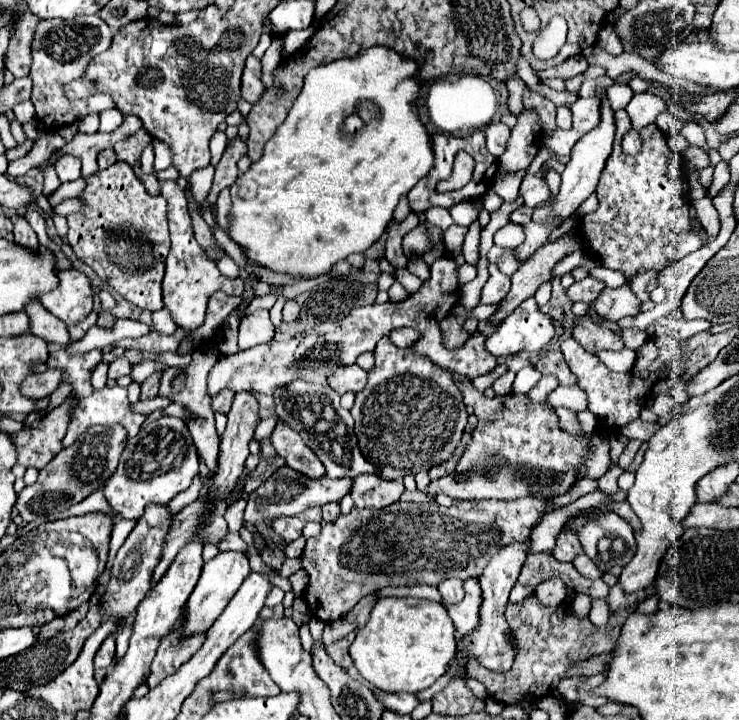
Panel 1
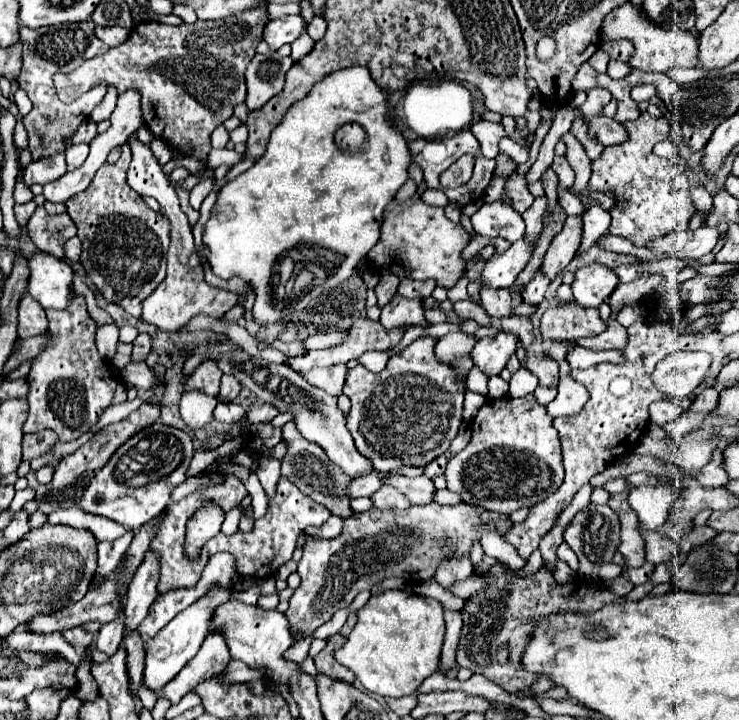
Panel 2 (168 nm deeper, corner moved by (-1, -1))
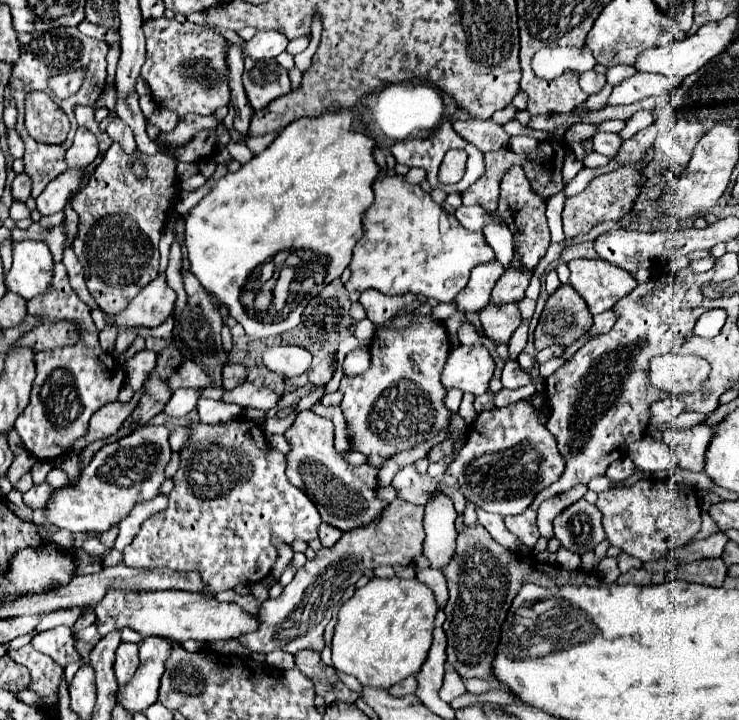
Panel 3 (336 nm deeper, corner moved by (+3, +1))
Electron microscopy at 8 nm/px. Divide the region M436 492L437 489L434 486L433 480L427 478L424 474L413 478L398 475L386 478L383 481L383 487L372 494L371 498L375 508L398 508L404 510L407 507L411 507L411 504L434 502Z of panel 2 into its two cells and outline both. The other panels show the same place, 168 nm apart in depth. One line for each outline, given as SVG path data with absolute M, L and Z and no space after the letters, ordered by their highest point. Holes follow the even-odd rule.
M424 474L413 478L400 475L393 476L386 478L383 484L399 489L408 498L410 504L434 502L434 496L437 492L433 480Z
M383 484L383 487L372 494L371 498L375 508L398 508L404 510L411 507L408 498L399 489L390 485Z

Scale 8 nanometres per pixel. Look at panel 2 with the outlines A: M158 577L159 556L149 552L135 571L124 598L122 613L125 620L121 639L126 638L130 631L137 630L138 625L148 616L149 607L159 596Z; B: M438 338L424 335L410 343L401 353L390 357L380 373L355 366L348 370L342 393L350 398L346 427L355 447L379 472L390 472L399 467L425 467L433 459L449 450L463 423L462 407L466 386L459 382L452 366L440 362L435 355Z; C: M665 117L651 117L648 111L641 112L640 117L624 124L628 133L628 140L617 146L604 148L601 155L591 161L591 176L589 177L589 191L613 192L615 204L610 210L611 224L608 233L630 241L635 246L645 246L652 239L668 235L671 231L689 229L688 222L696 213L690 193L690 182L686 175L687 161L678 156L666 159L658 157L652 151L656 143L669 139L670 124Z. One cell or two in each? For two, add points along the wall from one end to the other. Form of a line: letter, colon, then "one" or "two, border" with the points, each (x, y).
A: one
B: one
C: one

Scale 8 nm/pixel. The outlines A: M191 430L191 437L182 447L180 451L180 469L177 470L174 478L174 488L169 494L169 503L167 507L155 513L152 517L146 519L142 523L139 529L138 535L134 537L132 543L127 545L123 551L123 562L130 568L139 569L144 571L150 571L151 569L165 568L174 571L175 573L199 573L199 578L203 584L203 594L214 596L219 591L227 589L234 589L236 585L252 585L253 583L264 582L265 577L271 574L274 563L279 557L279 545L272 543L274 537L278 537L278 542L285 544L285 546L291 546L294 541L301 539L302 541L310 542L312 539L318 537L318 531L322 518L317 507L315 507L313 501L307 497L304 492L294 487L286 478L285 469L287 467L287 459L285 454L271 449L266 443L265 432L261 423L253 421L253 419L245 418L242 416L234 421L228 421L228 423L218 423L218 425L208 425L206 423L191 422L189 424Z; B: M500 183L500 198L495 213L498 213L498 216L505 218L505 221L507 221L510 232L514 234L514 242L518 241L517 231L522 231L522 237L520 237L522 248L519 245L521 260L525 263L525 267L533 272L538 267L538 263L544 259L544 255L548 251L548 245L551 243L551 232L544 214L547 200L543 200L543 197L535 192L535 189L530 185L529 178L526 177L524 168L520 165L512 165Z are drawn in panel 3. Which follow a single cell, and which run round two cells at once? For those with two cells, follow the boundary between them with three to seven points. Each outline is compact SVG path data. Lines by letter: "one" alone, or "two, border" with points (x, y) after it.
A: one
B: one

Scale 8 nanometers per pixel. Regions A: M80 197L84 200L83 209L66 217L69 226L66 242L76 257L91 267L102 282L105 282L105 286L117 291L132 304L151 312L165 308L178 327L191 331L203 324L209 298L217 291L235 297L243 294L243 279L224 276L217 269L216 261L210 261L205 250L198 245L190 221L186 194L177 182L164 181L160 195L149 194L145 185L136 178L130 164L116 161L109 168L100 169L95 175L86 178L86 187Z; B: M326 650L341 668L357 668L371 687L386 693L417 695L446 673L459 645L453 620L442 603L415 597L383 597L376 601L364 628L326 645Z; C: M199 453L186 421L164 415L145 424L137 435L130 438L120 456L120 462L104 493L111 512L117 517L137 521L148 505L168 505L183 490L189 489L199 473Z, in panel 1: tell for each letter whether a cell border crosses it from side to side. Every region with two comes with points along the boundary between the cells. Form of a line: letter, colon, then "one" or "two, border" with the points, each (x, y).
A: two, border (159, 195), (165, 199), (167, 205), (169, 232), (169, 249), (161, 283), (165, 307)
B: two, border (356, 631), (348, 648), (348, 654), (354, 665)
C: one

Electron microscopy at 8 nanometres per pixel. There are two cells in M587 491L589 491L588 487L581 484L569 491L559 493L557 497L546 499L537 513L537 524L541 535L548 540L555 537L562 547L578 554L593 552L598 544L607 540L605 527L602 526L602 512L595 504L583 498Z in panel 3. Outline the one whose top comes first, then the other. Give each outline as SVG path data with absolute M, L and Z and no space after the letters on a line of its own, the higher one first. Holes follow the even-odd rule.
M585 484L573 487L569 491L559 493L557 497L546 499L537 513L537 524L541 535L546 539L552 539L554 536L553 521L554 518L564 511L564 509L573 505L575 501L579 501L584 497L584 494L589 491Z
M582 498L554 518L554 536L571 552L593 552L598 544L607 540L602 520L600 509Z

